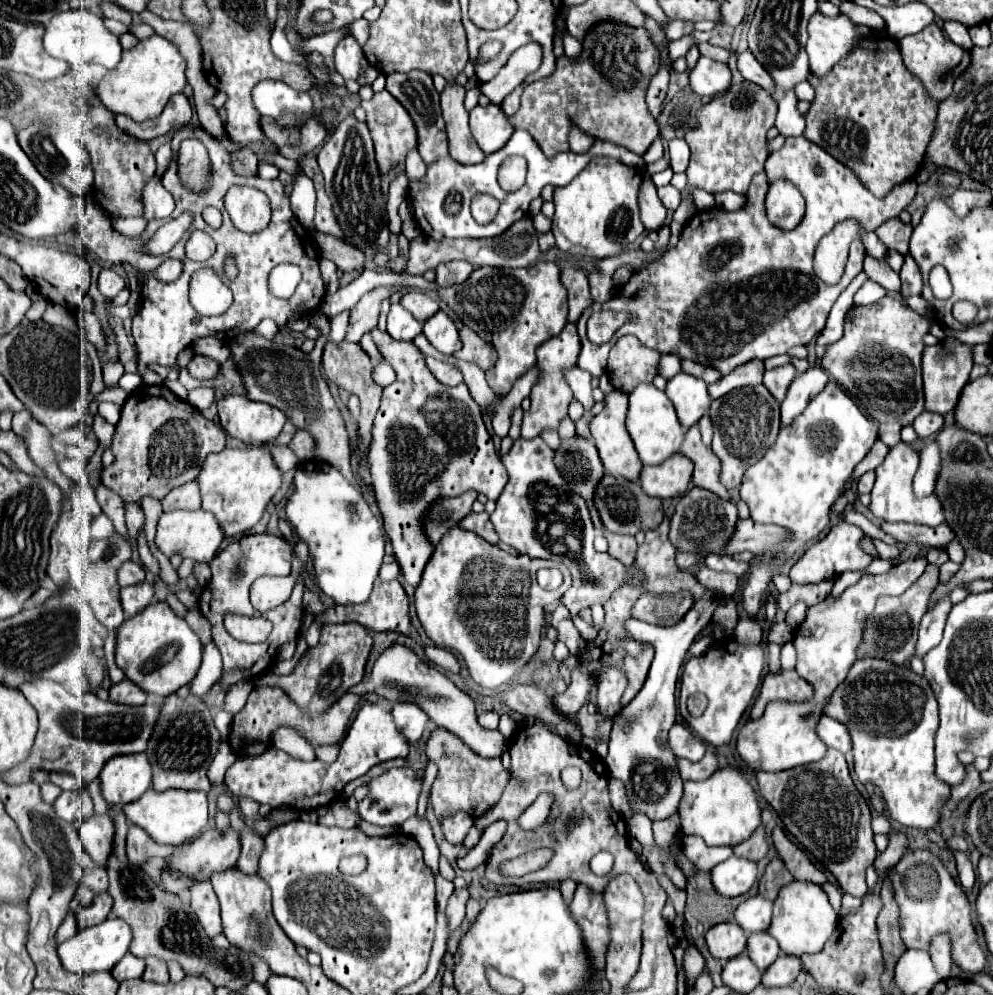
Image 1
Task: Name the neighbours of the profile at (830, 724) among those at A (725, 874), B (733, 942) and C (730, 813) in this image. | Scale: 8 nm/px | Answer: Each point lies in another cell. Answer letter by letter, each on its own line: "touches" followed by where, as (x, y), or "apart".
A: apart
B: apart
C: apart

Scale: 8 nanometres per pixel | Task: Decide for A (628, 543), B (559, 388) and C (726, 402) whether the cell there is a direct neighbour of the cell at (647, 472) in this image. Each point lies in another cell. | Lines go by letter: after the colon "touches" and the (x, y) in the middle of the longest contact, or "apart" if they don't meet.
A: apart
B: apart
C: apart

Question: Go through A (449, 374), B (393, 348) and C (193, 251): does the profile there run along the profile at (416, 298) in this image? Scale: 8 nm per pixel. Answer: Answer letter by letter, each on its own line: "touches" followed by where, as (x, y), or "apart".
A: apart
B: apart
C: apart

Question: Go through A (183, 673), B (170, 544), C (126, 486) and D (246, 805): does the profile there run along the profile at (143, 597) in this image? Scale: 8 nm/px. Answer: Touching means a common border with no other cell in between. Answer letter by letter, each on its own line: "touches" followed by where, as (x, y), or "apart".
A: touches (140, 611)
B: apart
C: apart
D: apart

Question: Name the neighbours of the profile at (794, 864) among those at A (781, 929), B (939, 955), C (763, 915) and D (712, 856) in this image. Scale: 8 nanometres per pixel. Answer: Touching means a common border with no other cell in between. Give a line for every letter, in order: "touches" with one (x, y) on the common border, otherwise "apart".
A: touches (808, 881)
B: apart
C: apart
D: apart

